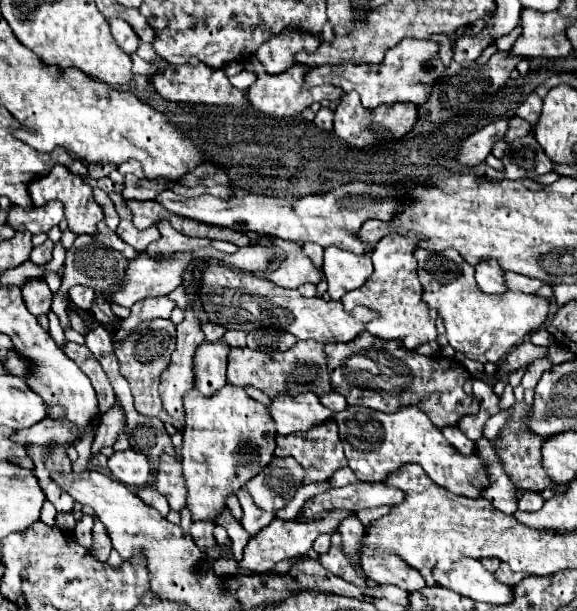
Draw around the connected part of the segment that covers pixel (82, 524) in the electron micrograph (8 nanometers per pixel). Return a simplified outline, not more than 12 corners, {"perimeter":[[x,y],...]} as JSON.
{"perimeter":[[88,515],[76,523],[73,536],[89,550],[93,545],[93,519]]}

